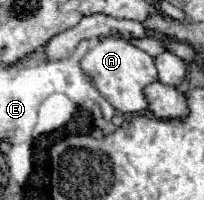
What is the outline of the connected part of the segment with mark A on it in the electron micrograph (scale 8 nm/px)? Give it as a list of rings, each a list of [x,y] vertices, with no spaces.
[[[104,37],[100,43],[86,53],[82,59],[82,67],[86,73],[94,75],[94,83],[100,93],[120,111],[120,113],[138,113],[148,107],[142,89],[148,83],[156,81],[156,67],[148,53],[132,47],[128,39],[122,37]]]

